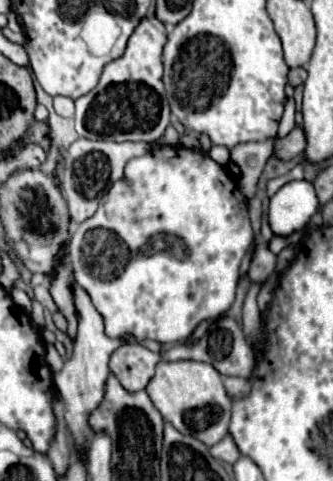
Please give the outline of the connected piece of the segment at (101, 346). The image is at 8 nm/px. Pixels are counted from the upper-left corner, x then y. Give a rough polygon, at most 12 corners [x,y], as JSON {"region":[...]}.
{"region":[[75,283],[79,331],[55,375],[75,449],[89,443],[89,413],[103,399],[109,357],[125,342]]}

